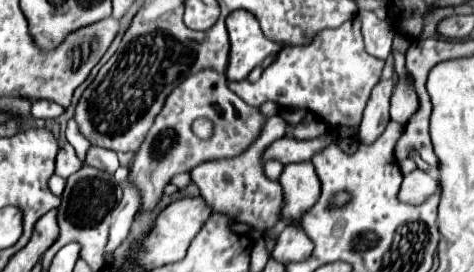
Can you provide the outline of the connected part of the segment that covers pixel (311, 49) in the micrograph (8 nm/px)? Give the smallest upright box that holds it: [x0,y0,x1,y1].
[229,16,383,128]

